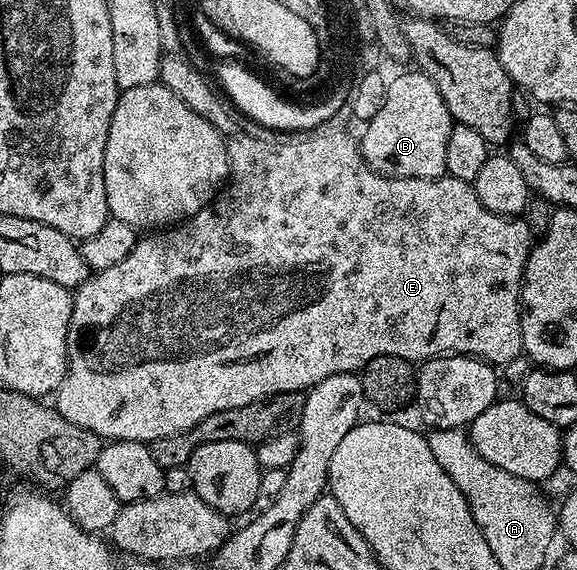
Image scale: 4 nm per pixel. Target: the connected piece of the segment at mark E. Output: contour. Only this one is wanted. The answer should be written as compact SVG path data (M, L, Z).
M319 129L314 133L304 134L302 137L283 137L280 138L283 139L280 143L274 143L271 139L254 139L253 136L242 135L242 133L230 136L227 139L229 178L219 194L207 206L202 207L192 219L185 219L174 227L144 234L120 264L92 274L83 284L74 288L71 300L71 321L67 330L67 376L63 378L62 385L53 395L53 406L55 410L61 413L61 417L65 417L65 421L73 421L73 425L81 425L85 429L89 429L104 441L120 439L121 441L150 445L155 439L169 437L170 435L181 435L183 432L193 429L201 420L209 417L209 413L221 413L221 409L233 409L241 405L249 405L253 401L263 399L266 395L276 395L286 391L303 393L321 381L325 381L325 377L330 375L346 375L358 372L369 361L373 361L373 357L392 355L412 361L424 361L435 356L469 355L473 358L482 359L487 364L500 365L499 363L511 363L518 355L524 354L523 334L519 320L521 292L523 290L523 270L533 246L531 227L526 223L526 218L498 215L489 209L485 209L485 205L481 205L472 184L455 179L449 174L442 175L439 179L394 179L388 175L377 173L363 160L363 152L356 136L354 139L353 136L346 135L343 131L327 130L329 129Z

